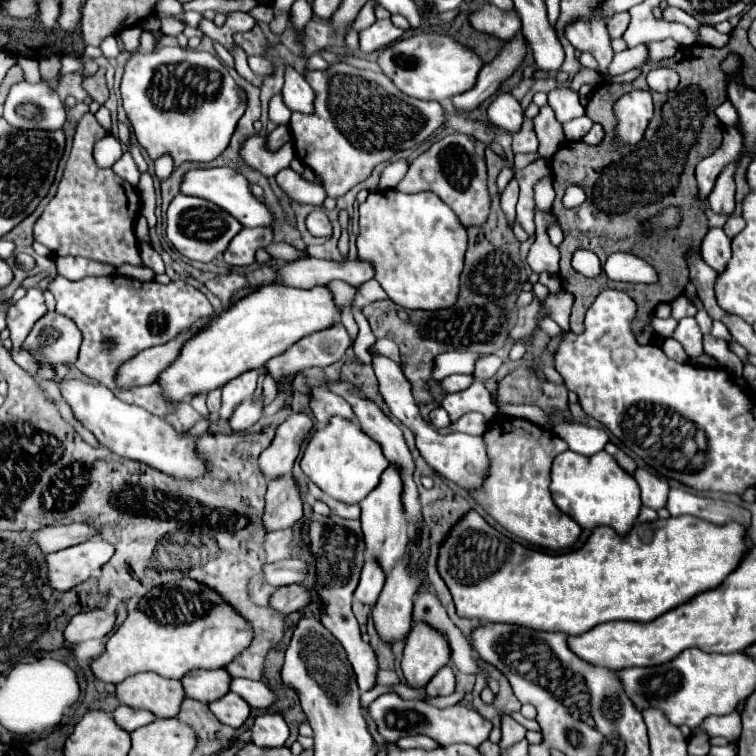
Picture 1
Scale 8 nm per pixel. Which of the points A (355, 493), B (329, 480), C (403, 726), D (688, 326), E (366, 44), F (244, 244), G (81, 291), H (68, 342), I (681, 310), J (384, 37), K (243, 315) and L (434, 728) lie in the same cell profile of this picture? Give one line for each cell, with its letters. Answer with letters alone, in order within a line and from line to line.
A B
C L
D
E J
F
G
H
I
K

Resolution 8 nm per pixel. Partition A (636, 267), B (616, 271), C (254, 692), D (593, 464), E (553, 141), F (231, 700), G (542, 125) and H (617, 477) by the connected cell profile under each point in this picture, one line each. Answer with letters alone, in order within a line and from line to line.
A B
C
D H
E G
F

